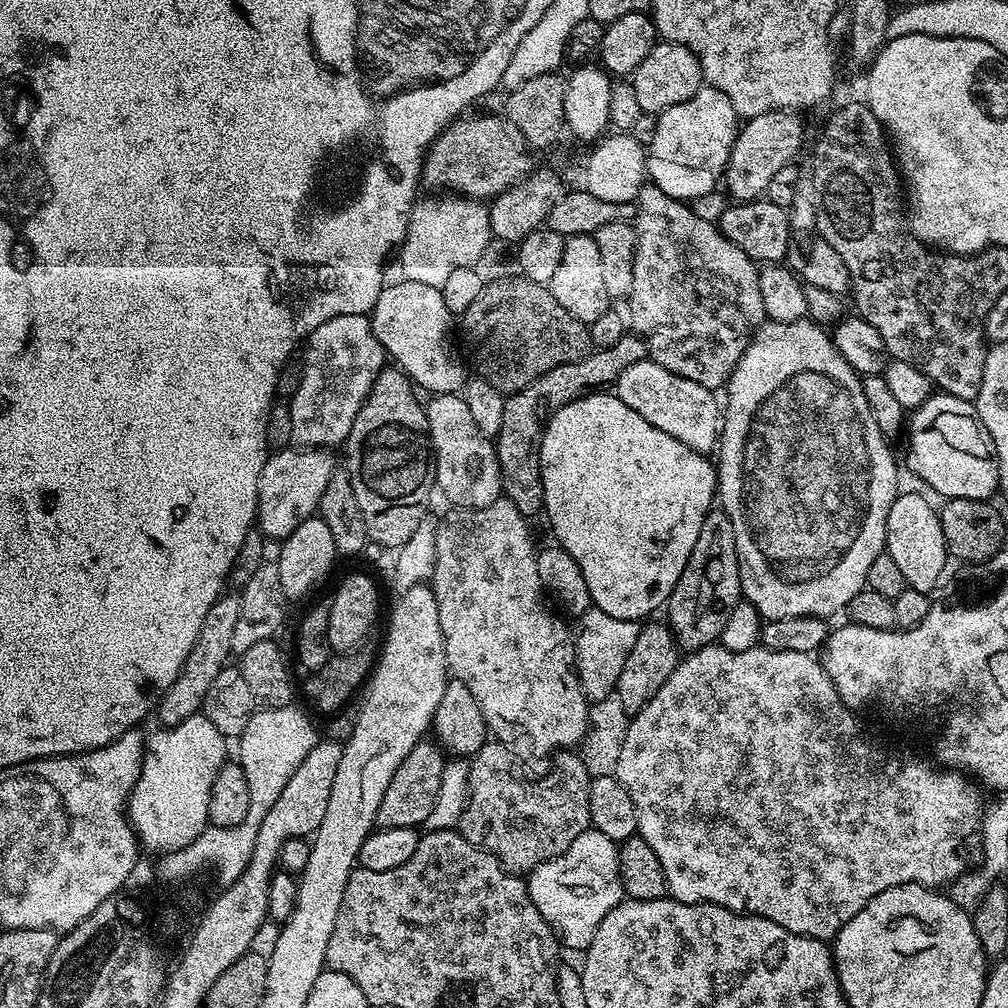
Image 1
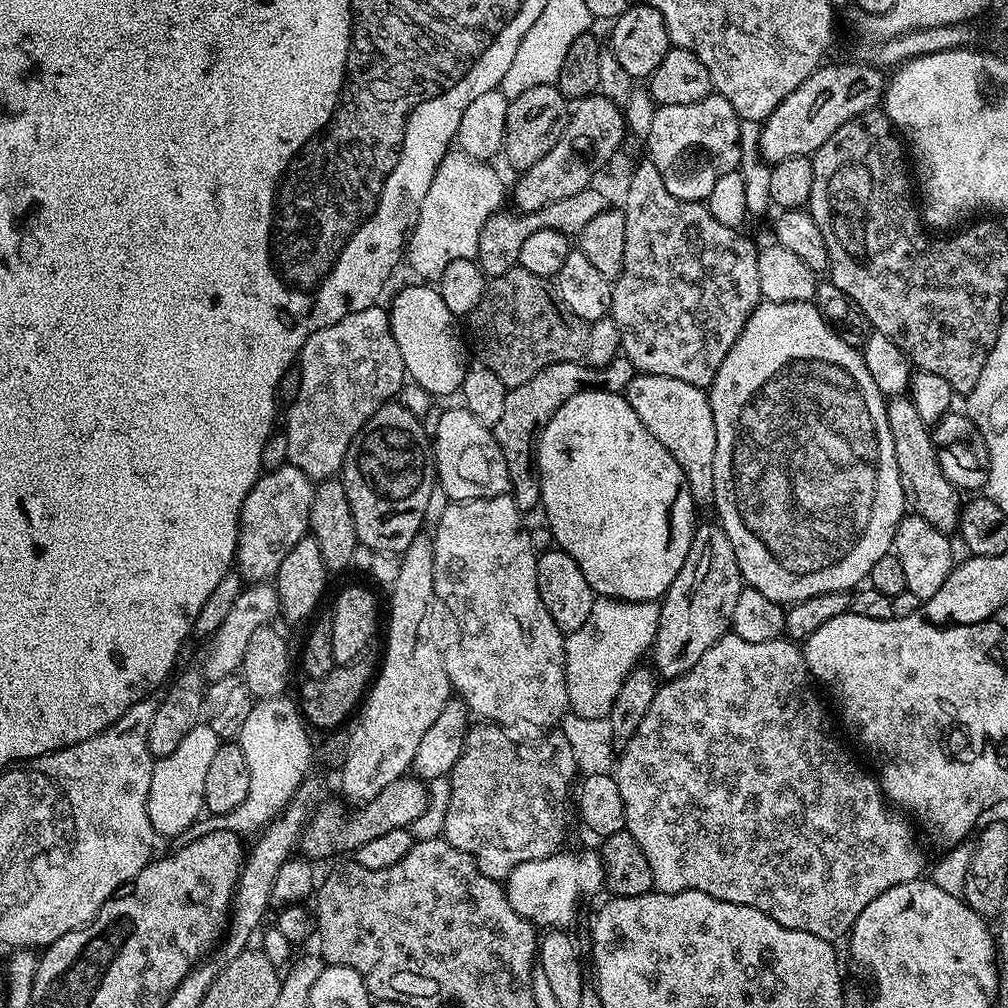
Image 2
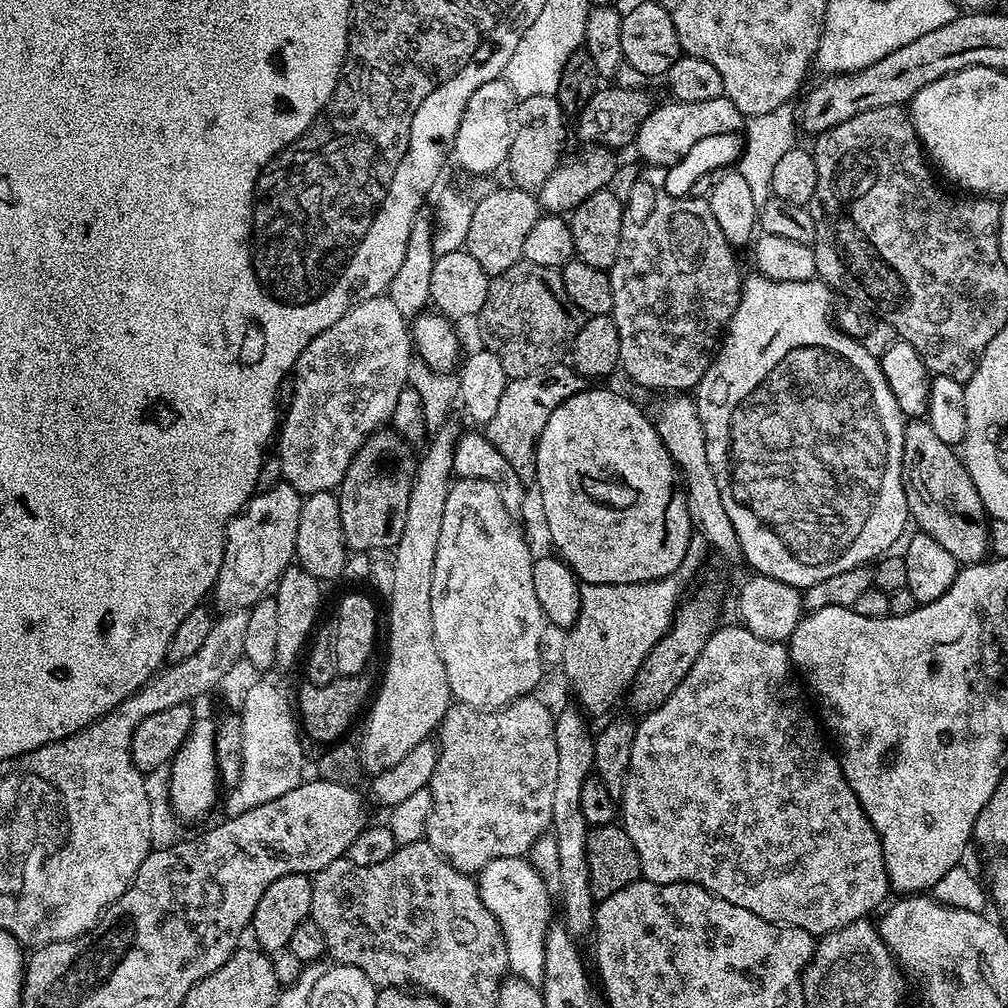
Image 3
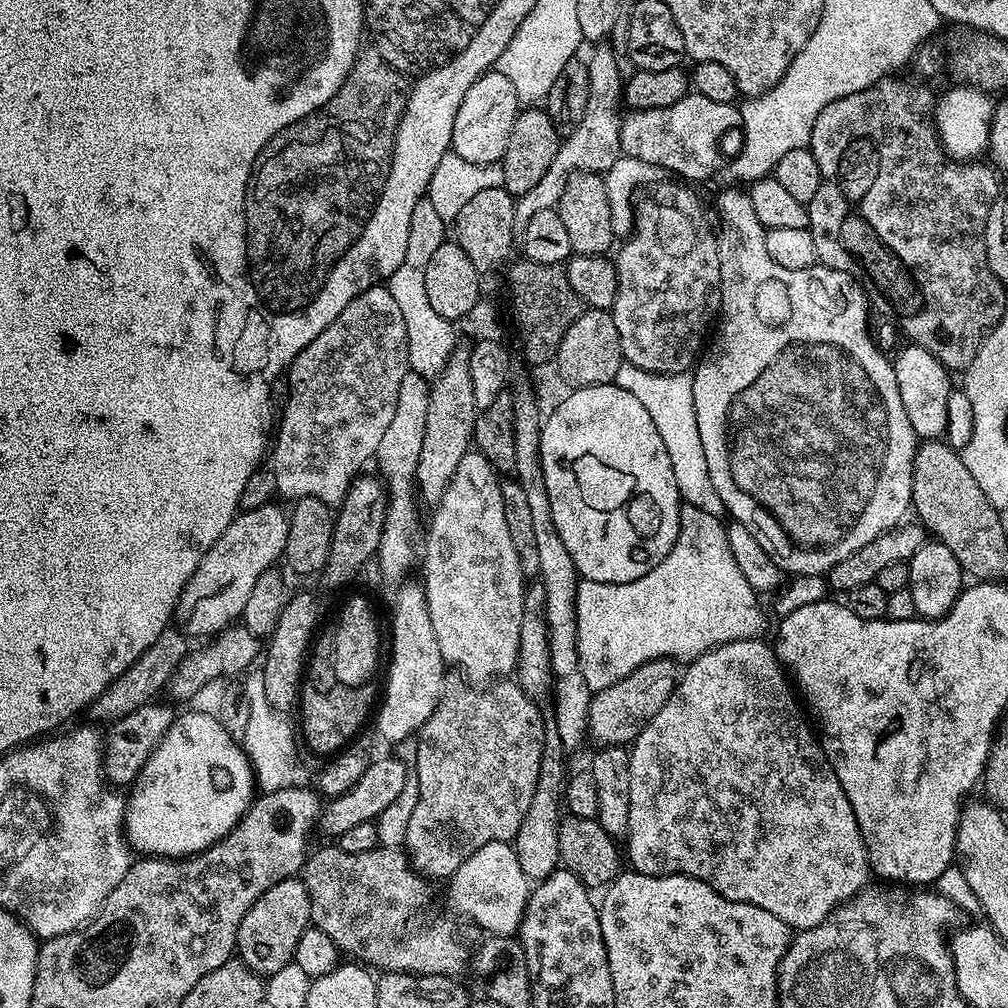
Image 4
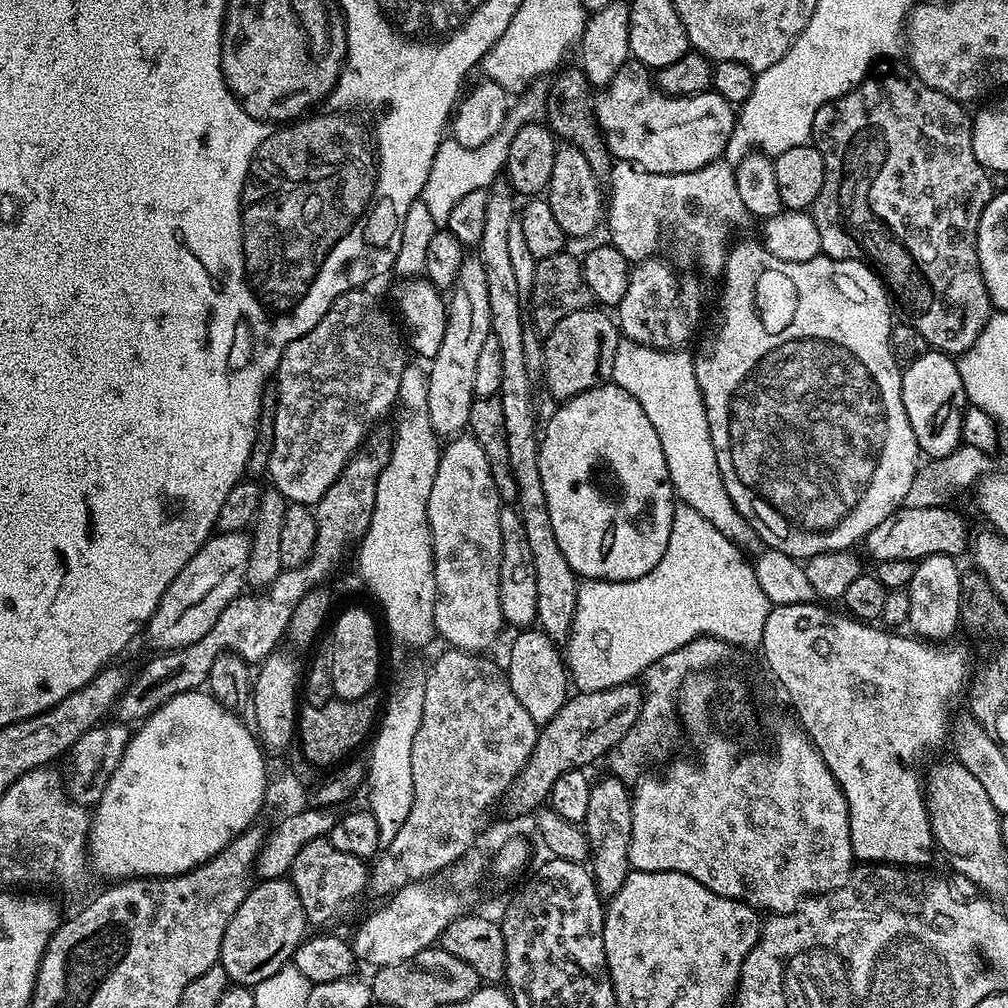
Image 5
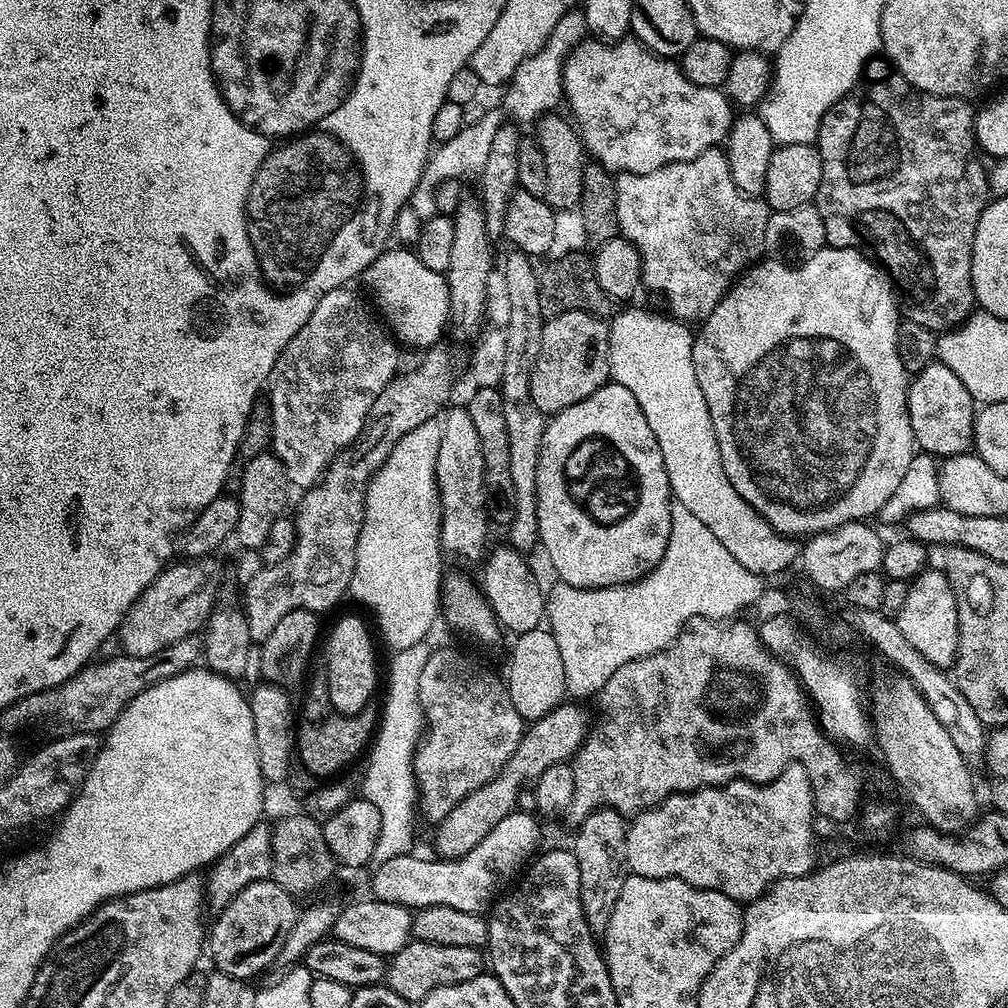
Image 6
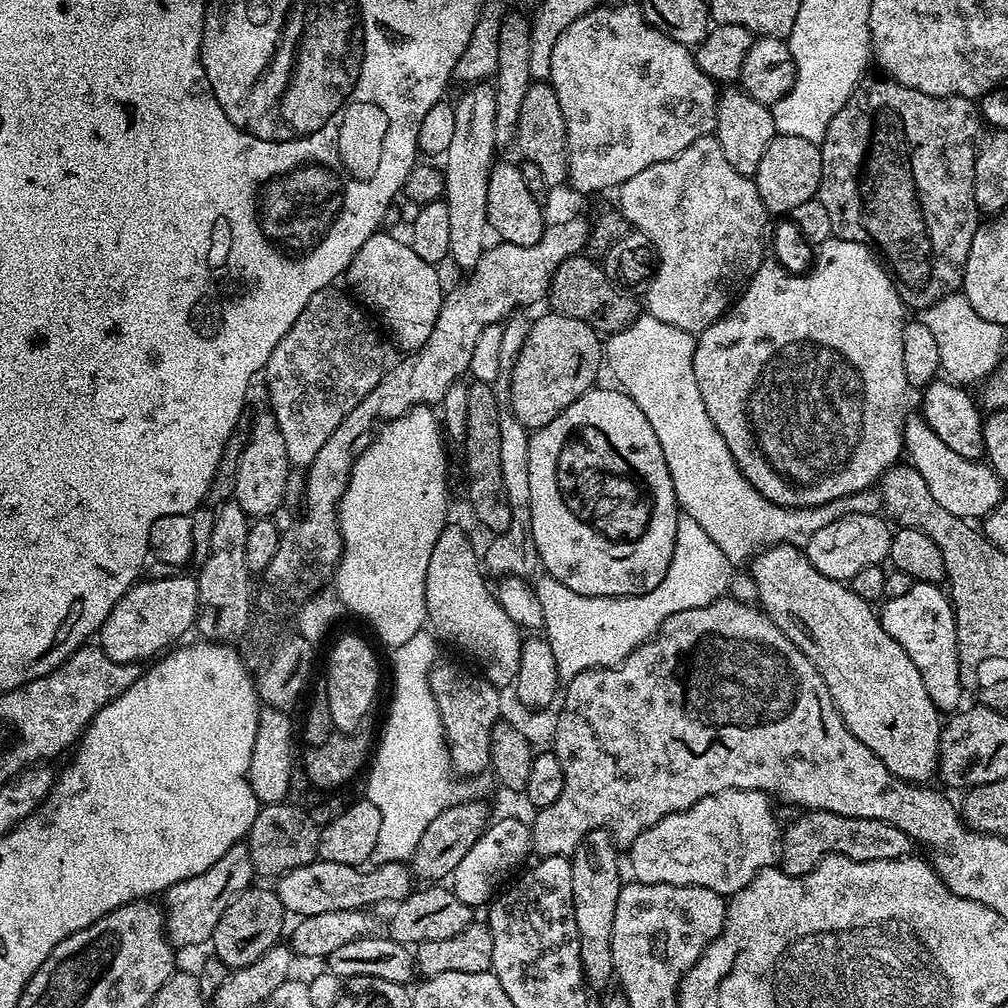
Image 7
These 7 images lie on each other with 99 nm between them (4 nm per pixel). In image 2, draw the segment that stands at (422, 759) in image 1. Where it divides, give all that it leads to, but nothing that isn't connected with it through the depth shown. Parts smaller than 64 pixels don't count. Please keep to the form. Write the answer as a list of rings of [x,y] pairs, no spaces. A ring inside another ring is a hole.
[[[405,774],[400,779],[390,782],[390,786],[386,786],[386,790],[378,794],[378,798],[370,798],[368,804],[359,805],[353,811],[356,812],[353,816],[344,813],[343,803],[335,804],[332,798],[325,799],[324,803],[312,813],[312,819],[304,827],[304,833],[300,835],[299,851],[313,862],[324,860],[335,852],[355,853],[365,842],[370,842],[381,834],[399,828],[409,829],[414,818],[418,818],[418,814],[426,810],[427,801],[427,783],[417,780],[412,774]]]

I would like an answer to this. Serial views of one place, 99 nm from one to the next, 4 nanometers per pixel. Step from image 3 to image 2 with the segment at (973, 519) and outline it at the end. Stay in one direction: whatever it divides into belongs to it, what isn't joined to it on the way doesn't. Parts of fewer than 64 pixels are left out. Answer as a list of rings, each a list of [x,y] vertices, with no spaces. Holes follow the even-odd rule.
[[[911,395],[893,396],[888,400],[890,434],[894,434],[894,458],[898,458],[900,481],[904,499],[911,511],[926,518],[939,532],[952,534],[957,531],[962,509],[961,489],[954,487],[950,478],[942,474],[940,457],[930,426],[922,422],[918,406],[914,406]]]

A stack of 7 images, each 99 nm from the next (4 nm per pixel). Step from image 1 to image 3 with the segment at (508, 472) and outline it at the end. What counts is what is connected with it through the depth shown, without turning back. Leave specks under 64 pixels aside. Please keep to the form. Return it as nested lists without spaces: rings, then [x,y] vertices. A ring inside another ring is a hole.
[[[557,362],[545,368],[543,372],[526,374],[526,378],[509,380],[506,390],[502,390],[502,399],[498,401],[498,410],[482,431],[488,441],[510,462],[514,474],[518,474],[521,482],[528,486],[536,479],[536,443],[540,440],[542,430],[546,430],[546,422],[550,422],[550,414],[558,410],[558,406],[579,392],[587,392],[590,387],[589,377],[583,376],[571,363]]]

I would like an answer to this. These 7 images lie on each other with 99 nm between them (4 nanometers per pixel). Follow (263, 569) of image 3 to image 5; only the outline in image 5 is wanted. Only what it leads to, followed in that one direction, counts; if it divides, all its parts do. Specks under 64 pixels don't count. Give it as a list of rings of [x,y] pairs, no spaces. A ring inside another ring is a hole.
[[[217,531],[209,536],[208,541],[198,550],[198,554],[194,554],[194,558],[190,558],[190,562],[186,562],[186,566],[182,566],[178,578],[174,578],[174,582],[170,582],[170,586],[166,586],[154,614],[148,620],[146,637],[148,636],[149,642],[156,647],[156,650],[185,648],[198,642],[198,638],[210,634],[210,626],[214,626],[214,622],[218,622],[218,614],[222,614],[222,610],[226,610],[226,606],[230,606],[230,602],[234,602],[236,597],[245,591],[246,570],[250,562],[251,549],[252,541],[247,531]]]

